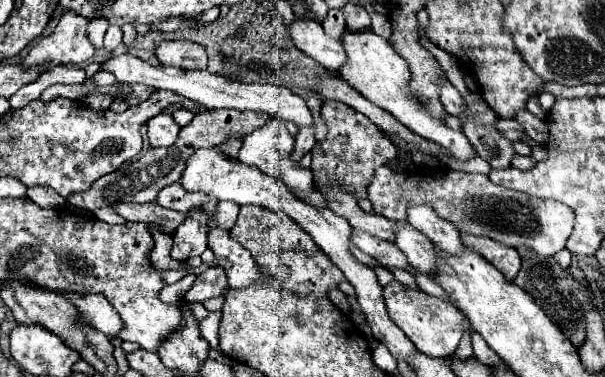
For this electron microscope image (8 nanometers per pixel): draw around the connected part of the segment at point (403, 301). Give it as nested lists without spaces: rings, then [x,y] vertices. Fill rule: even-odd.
[[[392,281],[384,287],[384,303],[388,307],[388,315],[392,315],[392,321],[422,353],[430,357],[452,357],[456,347],[460,345],[464,331],[472,333],[468,319],[454,305],[446,303],[440,297],[432,297],[416,287],[402,285],[400,281]]]

